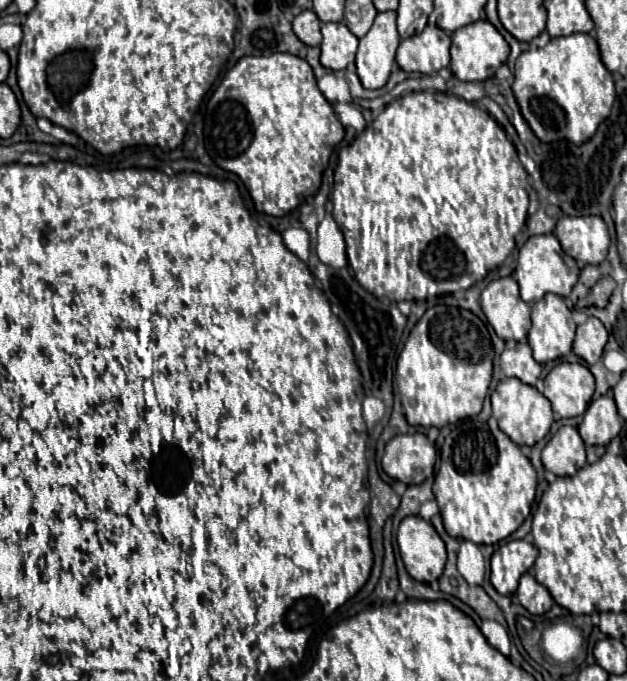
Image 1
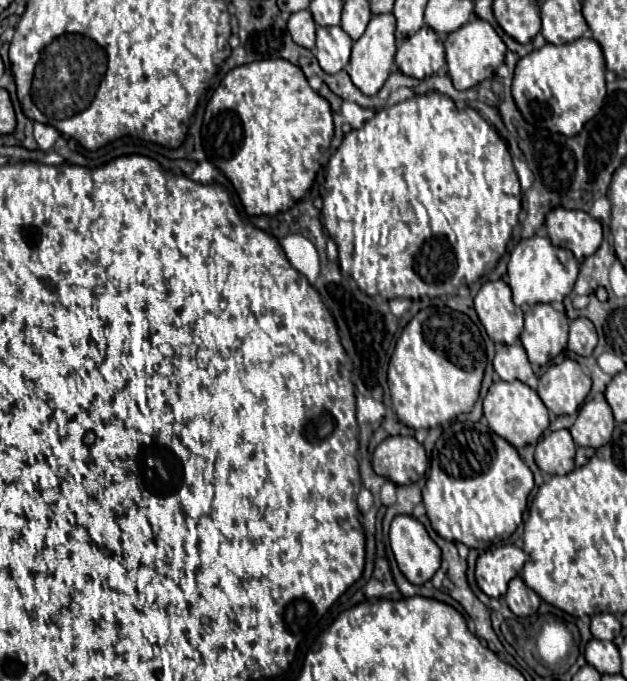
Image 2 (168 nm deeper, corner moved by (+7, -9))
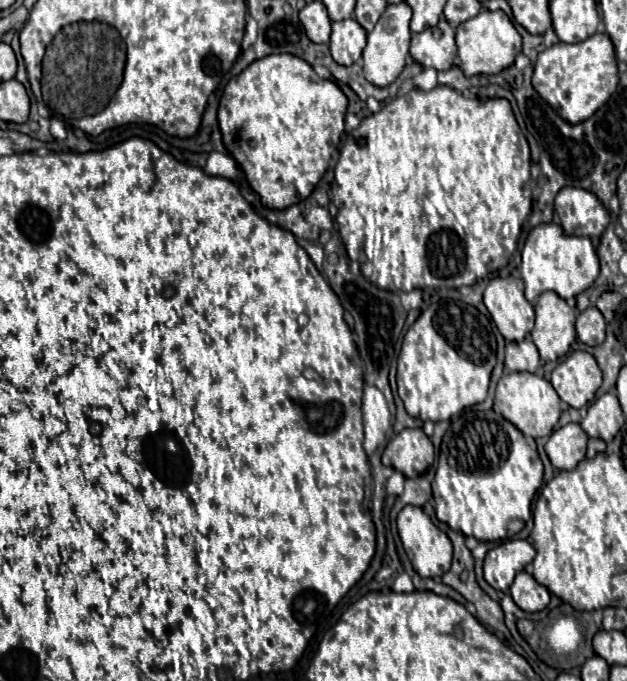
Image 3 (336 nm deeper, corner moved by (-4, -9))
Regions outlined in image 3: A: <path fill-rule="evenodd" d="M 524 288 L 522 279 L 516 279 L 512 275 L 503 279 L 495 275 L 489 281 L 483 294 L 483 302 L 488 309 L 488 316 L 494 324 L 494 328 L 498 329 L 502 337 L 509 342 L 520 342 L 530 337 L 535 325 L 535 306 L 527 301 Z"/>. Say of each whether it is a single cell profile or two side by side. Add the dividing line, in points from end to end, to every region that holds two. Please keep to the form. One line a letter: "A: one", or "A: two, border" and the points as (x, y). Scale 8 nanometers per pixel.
A: one

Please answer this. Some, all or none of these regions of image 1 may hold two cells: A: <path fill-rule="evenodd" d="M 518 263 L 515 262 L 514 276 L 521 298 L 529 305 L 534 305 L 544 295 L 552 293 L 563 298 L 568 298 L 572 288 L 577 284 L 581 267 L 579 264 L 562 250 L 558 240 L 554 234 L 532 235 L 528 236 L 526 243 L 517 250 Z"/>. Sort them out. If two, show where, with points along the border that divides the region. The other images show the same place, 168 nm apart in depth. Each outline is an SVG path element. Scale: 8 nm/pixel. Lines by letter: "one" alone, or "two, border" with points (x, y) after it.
A: one

